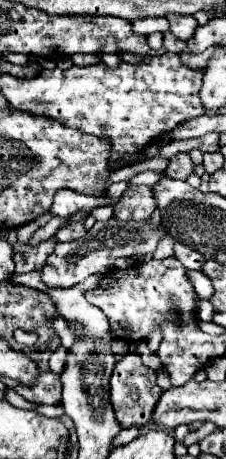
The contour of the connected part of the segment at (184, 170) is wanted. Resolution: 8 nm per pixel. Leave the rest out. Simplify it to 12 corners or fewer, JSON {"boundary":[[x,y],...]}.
{"boundary":[[181,152],[169,160],[167,174],[185,180],[193,170],[189,154]]}

